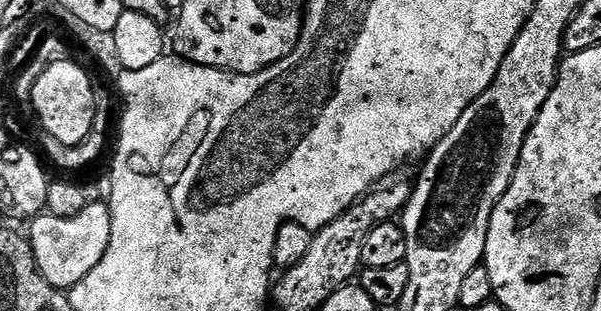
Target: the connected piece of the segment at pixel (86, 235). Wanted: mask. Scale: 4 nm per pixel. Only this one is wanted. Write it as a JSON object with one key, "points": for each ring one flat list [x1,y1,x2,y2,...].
{"points":[[93,203,81,211,73,219,61,219,50,215,40,215,30,222,31,233,29,240,31,250,35,253,35,262,41,271,41,275,55,289,69,291,105,255,109,247,109,235,111,234,111,211,106,204]]}

